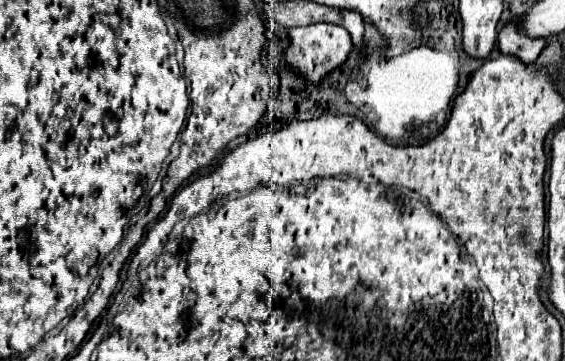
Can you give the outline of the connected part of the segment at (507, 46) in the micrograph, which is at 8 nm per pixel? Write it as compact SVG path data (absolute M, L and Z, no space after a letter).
M521 16L511 18L505 28L499 32L499 48L503 54L515 54L523 62L531 64L541 54L541 50L547 44L547 38L529 38L519 28Z

